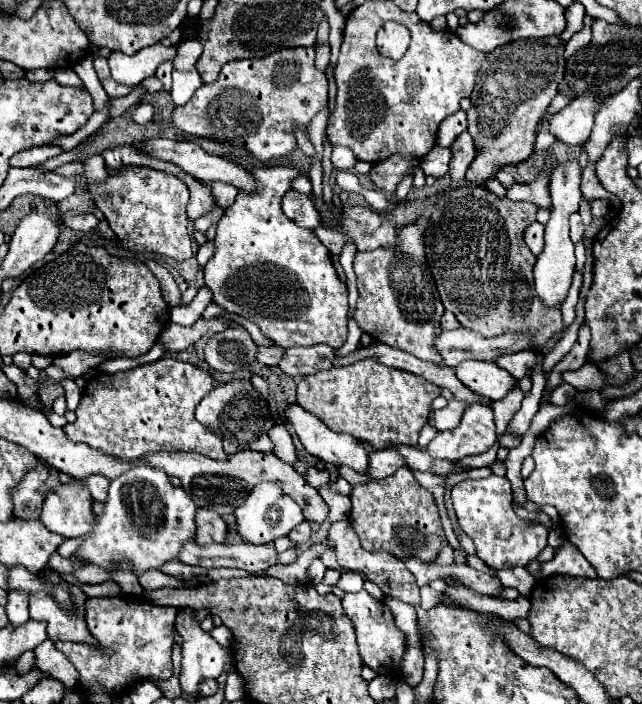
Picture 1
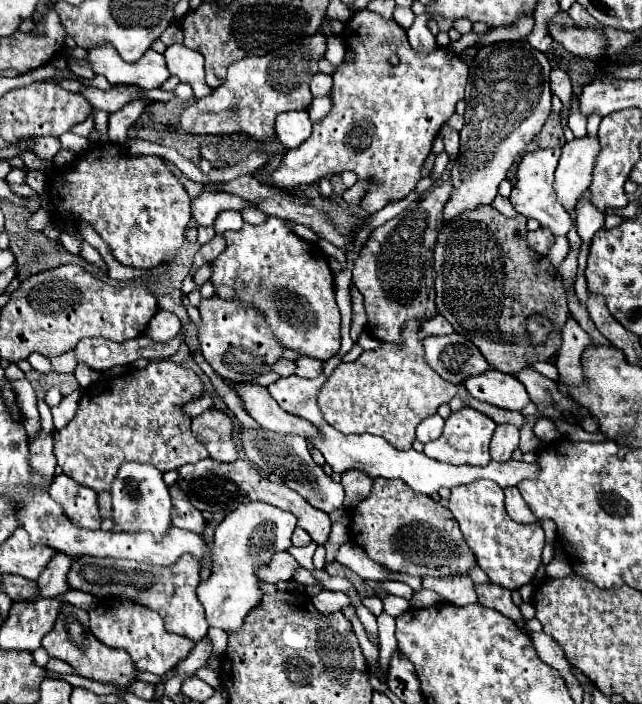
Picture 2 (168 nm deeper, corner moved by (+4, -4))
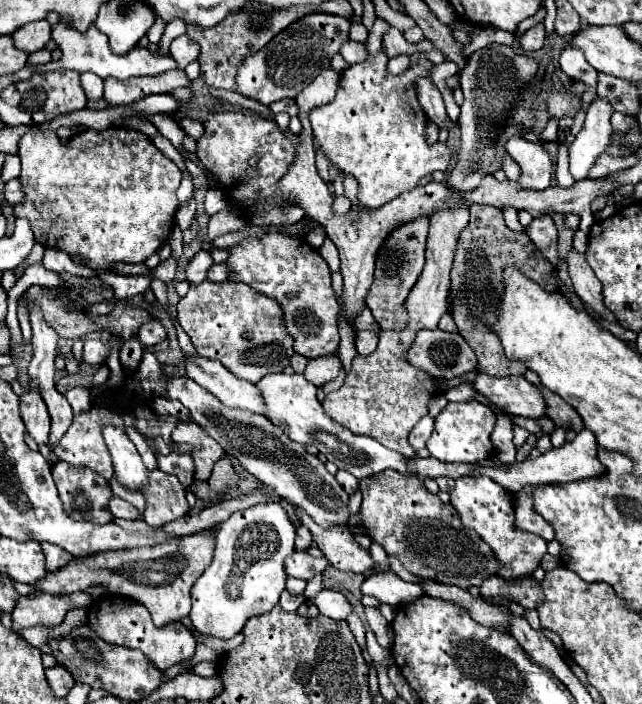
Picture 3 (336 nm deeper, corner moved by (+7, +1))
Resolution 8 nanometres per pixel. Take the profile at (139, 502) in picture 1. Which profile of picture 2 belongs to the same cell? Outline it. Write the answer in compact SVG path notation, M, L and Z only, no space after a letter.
M124 463L112 483L112 505L114 505L114 521L122 527L122 531L152 531L156 539L162 539L166 529L170 527L172 501L166 483L162 481L162 471L152 465L142 463Z

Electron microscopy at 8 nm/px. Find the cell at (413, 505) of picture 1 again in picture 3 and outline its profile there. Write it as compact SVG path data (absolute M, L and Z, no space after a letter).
M385 470L377 476L363 478L359 484L363 494L359 518L369 538L381 544L389 556L399 558L409 572L459 588L481 586L487 576L497 572L493 550L473 530L463 528L453 506L443 504L421 480L405 480L399 472Z

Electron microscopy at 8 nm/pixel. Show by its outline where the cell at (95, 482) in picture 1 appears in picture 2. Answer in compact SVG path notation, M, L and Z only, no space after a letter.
M108 491L98 493L98 503L100 503L100 515L112 519L112 497Z

